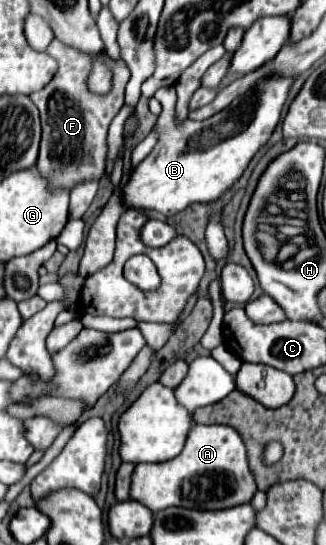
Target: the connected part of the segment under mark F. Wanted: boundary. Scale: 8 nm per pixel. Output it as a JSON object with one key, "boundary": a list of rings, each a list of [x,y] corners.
{"boundary":[[[53,39],[49,43],[49,47],[45,49],[47,55],[51,55],[57,61],[57,73],[55,77],[39,91],[31,93],[31,101],[37,105],[39,113],[41,113],[41,125],[43,125],[43,137],[41,137],[41,151],[39,151],[39,159],[37,159],[37,167],[41,171],[45,171],[45,175],[49,175],[49,179],[53,179],[53,183],[57,183],[59,187],[73,187],[75,183],[83,181],[83,179],[99,179],[105,173],[105,157],[107,157],[107,129],[111,119],[119,113],[123,99],[125,99],[125,85],[129,81],[129,71],[125,67],[125,63],[113,63],[109,61],[109,65],[113,67],[113,91],[105,97],[93,97],[93,93],[87,91],[87,83],[85,83],[85,75],[89,73],[89,59],[85,59],[85,55],[81,55],[79,51],[71,51],[71,47],[65,47],[61,41]]]}

